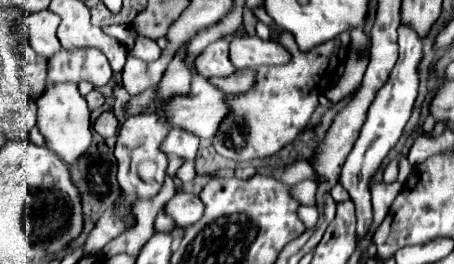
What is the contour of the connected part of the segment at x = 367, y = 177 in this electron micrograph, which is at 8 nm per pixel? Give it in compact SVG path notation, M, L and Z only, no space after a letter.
M400 24L398 46L400 46L400 58L396 62L388 82L376 92L376 96L374 96L374 100L368 108L366 122L360 130L360 136L358 136L354 148L352 148L352 152L348 154L348 160L344 162L340 178L338 178L338 182L350 192L350 198L356 204L356 218L358 218L356 234L358 234L358 240L362 240L372 226L372 202L370 202L372 176L380 168L380 164L386 158L386 154L390 152L390 148L402 136L402 130L404 130L404 126L410 118L412 104L414 104L416 94L418 94L418 62L422 58L420 36L416 36L414 28L410 28L408 24Z

